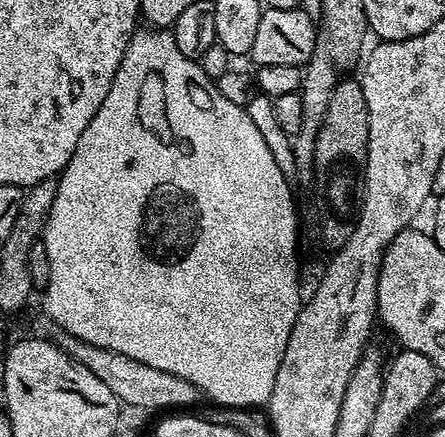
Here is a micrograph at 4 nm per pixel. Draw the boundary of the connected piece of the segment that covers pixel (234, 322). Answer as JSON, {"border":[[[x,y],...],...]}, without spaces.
{"border":[[[147,27],[142,31],[132,33],[127,43],[127,50],[123,52],[121,63],[113,75],[113,83],[109,87],[109,95],[105,95],[105,103],[97,108],[97,113],[89,121],[89,125],[82,131],[77,141],[76,150],[73,151],[68,163],[58,174],[57,195],[53,199],[53,205],[47,212],[47,222],[43,228],[42,242],[45,247],[45,255],[49,255],[49,284],[42,290],[43,309],[51,321],[56,321],[63,328],[62,332],[68,337],[76,337],[90,345],[105,347],[109,351],[117,351],[121,355],[129,355],[129,359],[137,359],[137,363],[149,363],[149,367],[157,367],[161,371],[169,371],[173,375],[181,375],[181,379],[189,379],[198,387],[204,398],[210,399],[216,405],[230,405],[232,407],[263,407],[271,398],[273,391],[273,379],[277,379],[277,367],[281,363],[281,355],[285,355],[285,343],[289,343],[289,331],[293,331],[293,323],[297,319],[301,308],[301,296],[299,297],[299,259],[295,255],[297,245],[296,238],[299,235],[299,223],[295,219],[295,201],[291,198],[291,183],[287,176],[281,173],[273,159],[272,152],[261,139],[257,126],[249,119],[246,108],[237,103],[225,99],[221,95],[218,84],[202,69],[200,62],[193,58],[187,58],[178,50],[174,42],[174,35],[163,27]]]}

